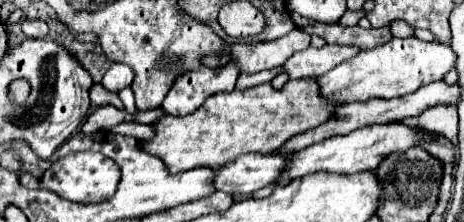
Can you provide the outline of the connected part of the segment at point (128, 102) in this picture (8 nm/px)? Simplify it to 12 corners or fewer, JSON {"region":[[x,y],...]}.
{"region":[[130,88],[120,90],[118,96],[124,102],[128,114],[136,114],[134,94]]}

